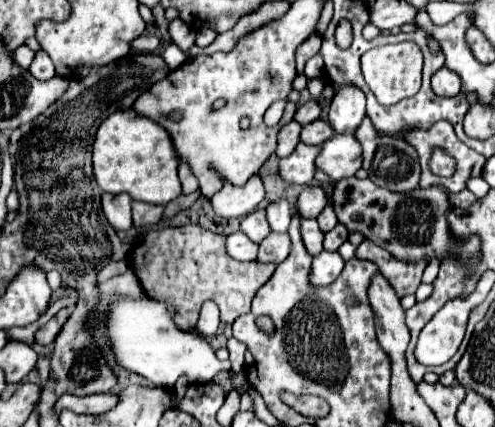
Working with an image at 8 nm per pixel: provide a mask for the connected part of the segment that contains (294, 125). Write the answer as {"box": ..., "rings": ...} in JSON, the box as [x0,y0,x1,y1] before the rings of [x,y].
{"box":[275,121,301,157],"rings":[[[291,121],[287,123],[281,131],[279,131],[279,137],[277,137],[277,149],[275,149],[275,155],[277,157],[287,157],[299,143],[299,131],[301,131],[301,125],[297,121]]]}

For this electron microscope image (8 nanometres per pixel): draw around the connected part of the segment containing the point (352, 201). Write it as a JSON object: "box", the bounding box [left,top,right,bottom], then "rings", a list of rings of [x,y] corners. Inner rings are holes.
{"box":[333,177,479,275],"rings":[[[347,177],[335,183],[333,187],[333,209],[337,213],[339,223],[343,223],[349,231],[359,231],[365,239],[373,241],[387,249],[393,257],[405,261],[431,261],[431,259],[457,259],[469,275],[475,273],[479,267],[479,237],[471,235],[465,241],[459,241],[449,225],[447,225],[447,211],[449,211],[449,195],[443,187],[427,187],[427,189],[413,189],[411,193],[391,193],[387,189],[377,187],[369,179]]]}

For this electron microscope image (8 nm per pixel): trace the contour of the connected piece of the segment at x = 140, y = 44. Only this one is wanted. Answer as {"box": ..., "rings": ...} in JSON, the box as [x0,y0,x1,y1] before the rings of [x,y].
{"box":[133,35,159,53],"rings":[[[141,35],[133,41],[133,51],[143,51],[143,53],[153,53],[159,47],[159,37],[155,35]]]}

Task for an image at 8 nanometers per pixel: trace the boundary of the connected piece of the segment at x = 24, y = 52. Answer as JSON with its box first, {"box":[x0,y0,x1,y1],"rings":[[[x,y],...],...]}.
{"box":[11,45,35,69],"rings":[[[21,45],[19,49],[11,51],[11,59],[13,59],[19,67],[23,67],[23,69],[29,69],[33,57],[35,57],[35,51],[31,51],[27,45]]]}

